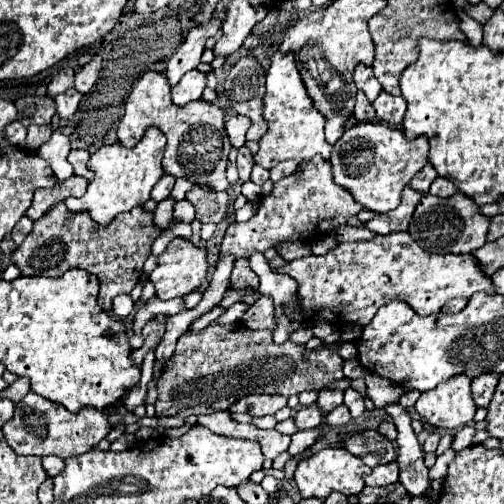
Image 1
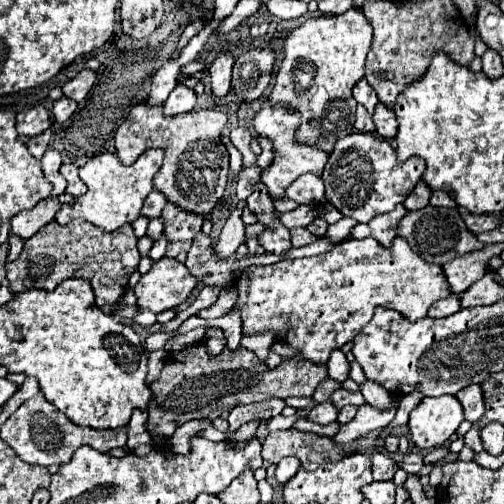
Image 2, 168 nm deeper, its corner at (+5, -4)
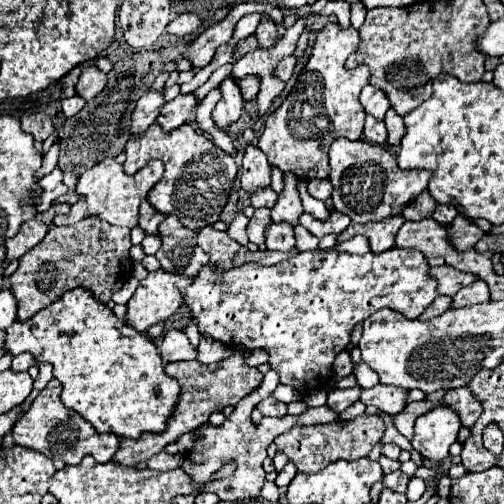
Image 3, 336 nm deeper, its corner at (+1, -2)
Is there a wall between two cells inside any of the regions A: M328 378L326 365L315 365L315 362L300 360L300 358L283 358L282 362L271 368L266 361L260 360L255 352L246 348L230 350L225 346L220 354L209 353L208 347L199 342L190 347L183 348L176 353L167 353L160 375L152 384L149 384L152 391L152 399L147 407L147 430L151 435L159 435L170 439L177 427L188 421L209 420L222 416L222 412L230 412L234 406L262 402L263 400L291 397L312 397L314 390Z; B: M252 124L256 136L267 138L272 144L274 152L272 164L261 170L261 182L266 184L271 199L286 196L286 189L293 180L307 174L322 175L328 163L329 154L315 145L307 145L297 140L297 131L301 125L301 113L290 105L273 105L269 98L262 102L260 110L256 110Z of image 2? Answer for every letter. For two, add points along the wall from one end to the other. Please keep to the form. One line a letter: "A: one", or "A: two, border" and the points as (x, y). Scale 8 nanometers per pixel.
A: one
B: one

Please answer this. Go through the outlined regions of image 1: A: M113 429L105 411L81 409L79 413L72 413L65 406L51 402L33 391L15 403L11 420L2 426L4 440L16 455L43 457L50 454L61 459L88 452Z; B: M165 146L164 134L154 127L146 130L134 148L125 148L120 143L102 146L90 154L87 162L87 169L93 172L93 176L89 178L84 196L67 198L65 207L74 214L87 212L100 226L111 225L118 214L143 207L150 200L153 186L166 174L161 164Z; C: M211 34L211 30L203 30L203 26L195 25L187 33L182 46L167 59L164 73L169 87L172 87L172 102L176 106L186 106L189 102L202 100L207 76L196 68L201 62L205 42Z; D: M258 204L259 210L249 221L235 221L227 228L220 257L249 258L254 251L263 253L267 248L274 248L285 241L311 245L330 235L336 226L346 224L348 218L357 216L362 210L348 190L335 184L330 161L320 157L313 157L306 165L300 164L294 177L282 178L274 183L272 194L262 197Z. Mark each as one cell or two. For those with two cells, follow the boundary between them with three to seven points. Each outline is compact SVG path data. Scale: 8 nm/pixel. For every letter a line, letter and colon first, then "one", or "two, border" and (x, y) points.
A: one
B: one
C: two, border (195, 69), (187, 71), (174, 87)
D: one

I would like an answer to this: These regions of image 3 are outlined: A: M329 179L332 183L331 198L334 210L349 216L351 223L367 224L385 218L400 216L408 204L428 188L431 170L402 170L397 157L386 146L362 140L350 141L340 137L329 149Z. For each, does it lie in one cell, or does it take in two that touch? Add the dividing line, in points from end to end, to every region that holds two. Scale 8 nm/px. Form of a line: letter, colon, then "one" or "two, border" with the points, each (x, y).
A: one

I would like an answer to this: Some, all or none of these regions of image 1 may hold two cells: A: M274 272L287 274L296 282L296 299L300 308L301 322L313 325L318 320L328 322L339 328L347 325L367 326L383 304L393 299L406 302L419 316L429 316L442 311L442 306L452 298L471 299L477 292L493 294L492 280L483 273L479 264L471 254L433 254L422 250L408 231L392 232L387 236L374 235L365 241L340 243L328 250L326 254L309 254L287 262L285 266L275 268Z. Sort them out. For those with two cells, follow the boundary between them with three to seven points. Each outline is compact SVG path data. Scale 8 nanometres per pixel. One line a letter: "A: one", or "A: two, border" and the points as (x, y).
A: one

